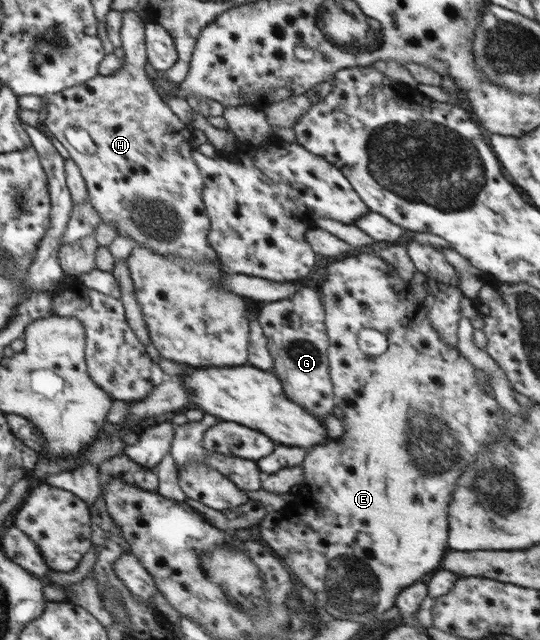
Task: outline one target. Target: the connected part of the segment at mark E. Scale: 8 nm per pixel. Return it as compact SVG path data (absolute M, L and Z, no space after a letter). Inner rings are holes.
M359 254L359 256L346 256L345 258L341 258L331 264L327 268L327 276L325 277L325 283L321 286L321 298L323 299L323 306L325 311L325 320L324 325L326 326L326 333L329 339L329 348L328 348L328 362L329 364L329 371L331 382L333 385L334 390L334 400L336 406L341 408L341 412L343 412L343 420L342 425L344 426L344 433L339 438L339 440L331 440L327 441L327 443L323 443L312 451L308 452L301 464L303 467L303 484L307 486L307 488L302 488L301 493L299 496L305 498L305 502L321 502L321 504L305 504L303 506L303 510L301 510L301 514L303 514L303 518L299 518L299 522L297 522L297 518L294 517L292 514L289 514L288 510L286 511L275 511L273 512L266 512L265 518L263 518L263 522L261 524L257 524L257 528L254 529L254 532L258 535L260 540L263 540L271 550L283 561L283 563L290 568L292 574L301 582L303 585L307 586L313 594L316 596L316 600L321 608L325 610L326 613L329 613L333 618L339 620L346 620L346 621L355 621L355 622L375 622L375 617L377 614L381 614L385 612L385 610L389 610L392 606L395 606L395 600L397 600L397 594L401 593L401 589L405 589L405 587L412 585L413 583L421 580L427 580L427 572L431 572L431 570L435 570L437 566L439 566L439 562L441 562L441 558L443 558L443 550L447 550L447 506L452 502L452 494L453 490L455 489L455 482L459 480L459 476L461 476L461 468L466 466L467 464L473 464L473 460L477 454L480 454L489 446L489 444L493 444L493 442L497 442L503 434L505 434L505 430L507 430L507 419L505 419L505 415L503 415L503 409L499 406L497 399L495 399L494 395L489 393L481 382L477 381L477 375L475 375L476 369L460 354L460 351L453 345L449 345L449 343L445 343L443 341L443 337L439 336L437 330L433 329L433 325L431 321L427 320L426 318L426 310L427 308L423 306L423 303L420 304L415 300L414 294L411 292L410 284L408 282L403 281L399 276L399 273L395 271L393 266L390 266L387 262L383 261L377 255L373 254ZM362 328L373 328L373 330L378 330L387 336L388 341L388 348L381 354L381 356L377 357L370 357L366 356L363 351L359 348L358 345L358 333Z

